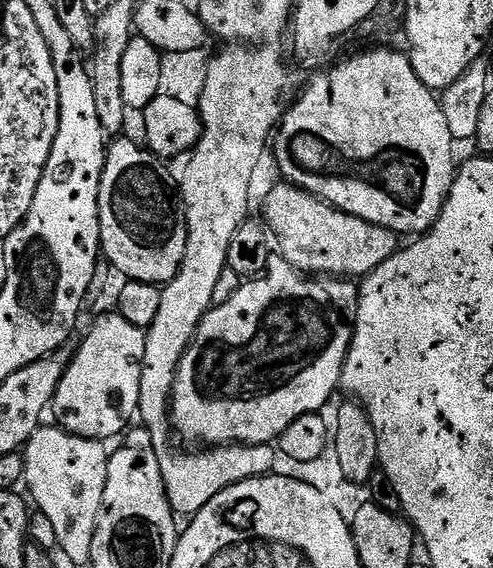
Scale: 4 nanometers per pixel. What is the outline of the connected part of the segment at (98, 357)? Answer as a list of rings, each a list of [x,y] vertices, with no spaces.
[[[119,313],[103,314],[101,317],[93,320],[92,328],[86,332],[85,339],[79,345],[78,350],[72,356],[72,358],[66,364],[66,371],[62,375],[62,379],[58,383],[58,388],[54,394],[54,401],[52,404],[52,415],[56,418],[57,426],[62,430],[67,431],[69,435],[79,435],[85,439],[96,439],[99,441],[111,441],[123,434],[131,426],[130,423],[133,419],[136,419],[138,415],[138,406],[140,405],[140,377],[142,376],[142,362],[144,361],[144,353],[146,352],[146,331],[138,328],[136,325],[132,325],[131,321],[126,321],[125,318]]]

